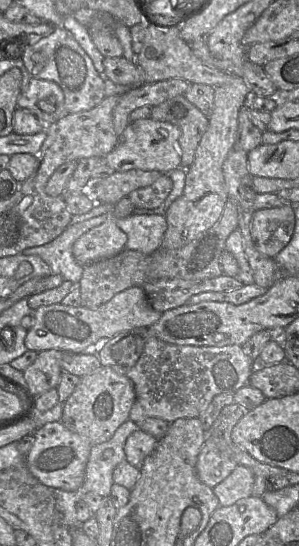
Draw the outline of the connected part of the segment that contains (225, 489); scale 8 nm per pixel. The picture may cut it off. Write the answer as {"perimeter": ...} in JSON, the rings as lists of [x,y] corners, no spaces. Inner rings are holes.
{"perimeter":[[[237,465],[221,483],[212,490],[221,506],[232,506],[237,501],[253,495],[254,474],[245,466]]]}

